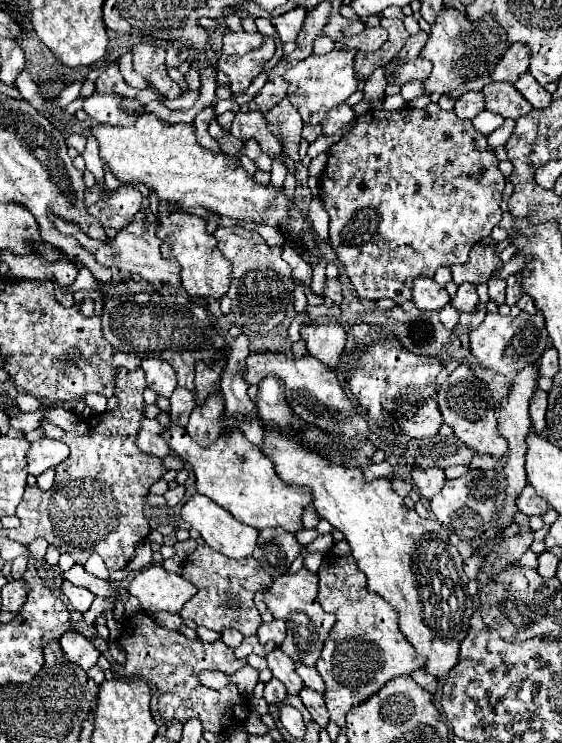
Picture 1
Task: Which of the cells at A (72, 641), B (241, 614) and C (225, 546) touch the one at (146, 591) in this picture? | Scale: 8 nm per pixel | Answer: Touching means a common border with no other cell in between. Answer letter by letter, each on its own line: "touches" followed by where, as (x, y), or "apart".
A: apart
B: touches (193, 595)
C: apart

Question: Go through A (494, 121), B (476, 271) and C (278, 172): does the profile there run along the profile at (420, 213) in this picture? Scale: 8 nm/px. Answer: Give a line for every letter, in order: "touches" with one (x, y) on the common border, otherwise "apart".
A: touches (478, 129)
B: touches (468, 255)
C: apart

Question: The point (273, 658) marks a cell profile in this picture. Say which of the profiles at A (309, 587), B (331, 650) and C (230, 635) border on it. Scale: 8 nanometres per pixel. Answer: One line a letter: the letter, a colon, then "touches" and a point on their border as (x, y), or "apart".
A: touches (287, 654)
B: apart
C: apart

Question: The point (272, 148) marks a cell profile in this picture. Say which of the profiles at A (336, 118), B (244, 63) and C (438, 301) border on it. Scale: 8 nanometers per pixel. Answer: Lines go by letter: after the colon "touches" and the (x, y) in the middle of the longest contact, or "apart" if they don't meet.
A: apart
B: apart
C: apart

